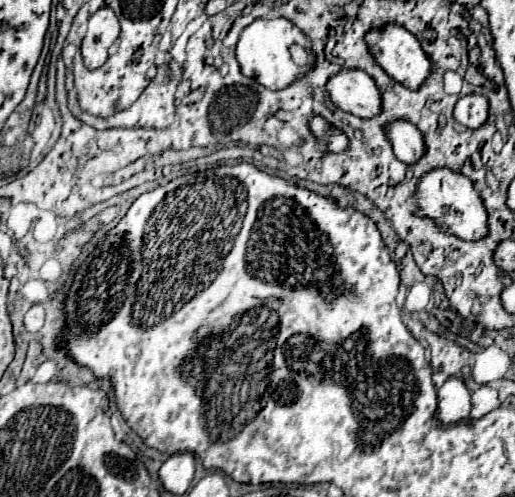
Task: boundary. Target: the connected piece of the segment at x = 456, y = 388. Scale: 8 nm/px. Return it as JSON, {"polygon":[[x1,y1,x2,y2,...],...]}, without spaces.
{"polygon":[[447,379,437,391,437,417,443,425,453,425,469,417,471,393,461,379]]}

